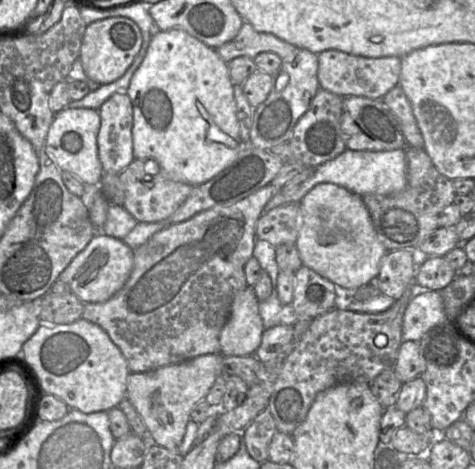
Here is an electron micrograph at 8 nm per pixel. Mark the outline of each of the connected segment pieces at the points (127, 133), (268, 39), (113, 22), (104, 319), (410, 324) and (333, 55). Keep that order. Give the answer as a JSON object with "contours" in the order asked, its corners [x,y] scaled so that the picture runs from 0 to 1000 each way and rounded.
{"contours":[[[[267,196],[240,198],[206,232],[206,335],[219,367],[253,371],[284,339],[280,328],[280,230]]],[[[514,45],[499,75],[453,107],[472,132],[482,134],[505,119],[535,126],[552,111],[575,111],[596,132],[613,132],[629,104],[575,72],[541,68],[526,49]]],[[[265,36],[204,43],[181,55],[166,124],[179,158],[202,179],[229,179],[251,168],[274,143],[299,96],[291,53]]],[[[566,390],[488,437],[457,439],[440,448],[425,450],[392,471],[364,478],[328,495],[307,518],[280,533],[280,574],[259,614],[223,644],[177,648],[173,678],[204,691],[225,708],[232,723],[253,744],[263,761],[274,795],[309,793],[343,780],[379,774],[415,759],[463,751],[461,714],[484,672],[491,638],[505,620],[522,610],[516,595],[514,567],[533,546],[539,514],[539,475],[552,458],[558,437],[589,403],[592,401],[581,401],[577,394]]],[[[878,618],[851,665],[846,727],[882,729],[905,701],[941,682],[926,620]]],[[[684,107],[669,115],[669,175],[676,190],[720,207],[802,211],[838,181],[844,126],[836,119],[783,124],[739,117],[714,107]]]]}

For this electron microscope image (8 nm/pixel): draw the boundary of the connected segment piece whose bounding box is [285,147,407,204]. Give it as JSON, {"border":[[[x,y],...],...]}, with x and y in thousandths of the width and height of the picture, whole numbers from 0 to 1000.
{"border":[[[853,313],[819,322],[756,322],[728,318],[707,337],[663,358],[659,373],[617,409],[617,418],[600,418],[602,433],[629,433],[632,426],[667,392],[699,390],[733,407],[766,418],[792,414],[806,418],[834,416],[857,394],[857,352]]]}

